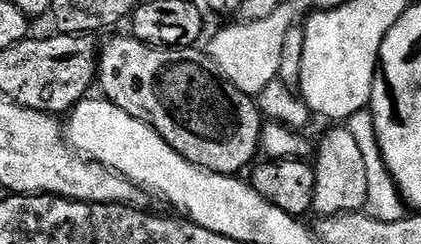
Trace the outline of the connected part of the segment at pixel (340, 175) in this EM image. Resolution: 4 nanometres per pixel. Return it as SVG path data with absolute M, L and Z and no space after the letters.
M331 127L331 130L317 141L317 148L313 153L313 168L313 209L319 217L335 217L339 213L358 213L366 210L369 186L365 162L349 130L345 127Z

